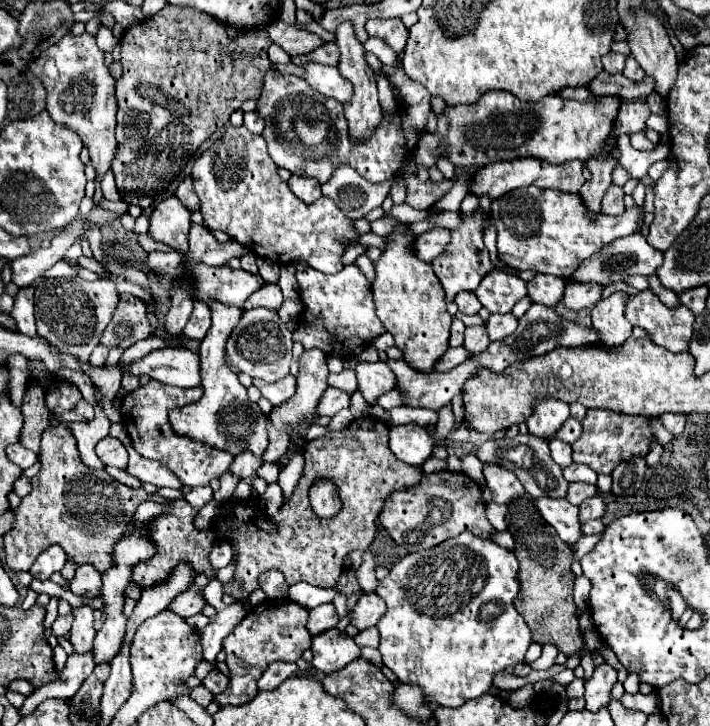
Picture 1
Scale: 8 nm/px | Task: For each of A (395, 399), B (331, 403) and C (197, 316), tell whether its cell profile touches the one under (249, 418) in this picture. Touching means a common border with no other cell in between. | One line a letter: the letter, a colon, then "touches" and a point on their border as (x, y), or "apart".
A: apart
B: apart
C: touches (210, 323)

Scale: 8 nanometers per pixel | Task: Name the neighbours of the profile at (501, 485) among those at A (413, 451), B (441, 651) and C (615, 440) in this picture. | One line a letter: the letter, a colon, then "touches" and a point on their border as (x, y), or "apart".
A: apart
B: apart
C: apart

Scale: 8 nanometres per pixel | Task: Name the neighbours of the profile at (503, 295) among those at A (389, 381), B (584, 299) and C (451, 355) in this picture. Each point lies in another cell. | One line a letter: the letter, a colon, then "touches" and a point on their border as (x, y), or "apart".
A: apart
B: apart
C: apart

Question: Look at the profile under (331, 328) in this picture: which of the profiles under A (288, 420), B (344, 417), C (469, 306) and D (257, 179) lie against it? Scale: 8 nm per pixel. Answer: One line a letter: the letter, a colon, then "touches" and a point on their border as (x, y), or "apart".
A: touches (318, 349)
B: apart
C: apart
D: touches (325, 272)

